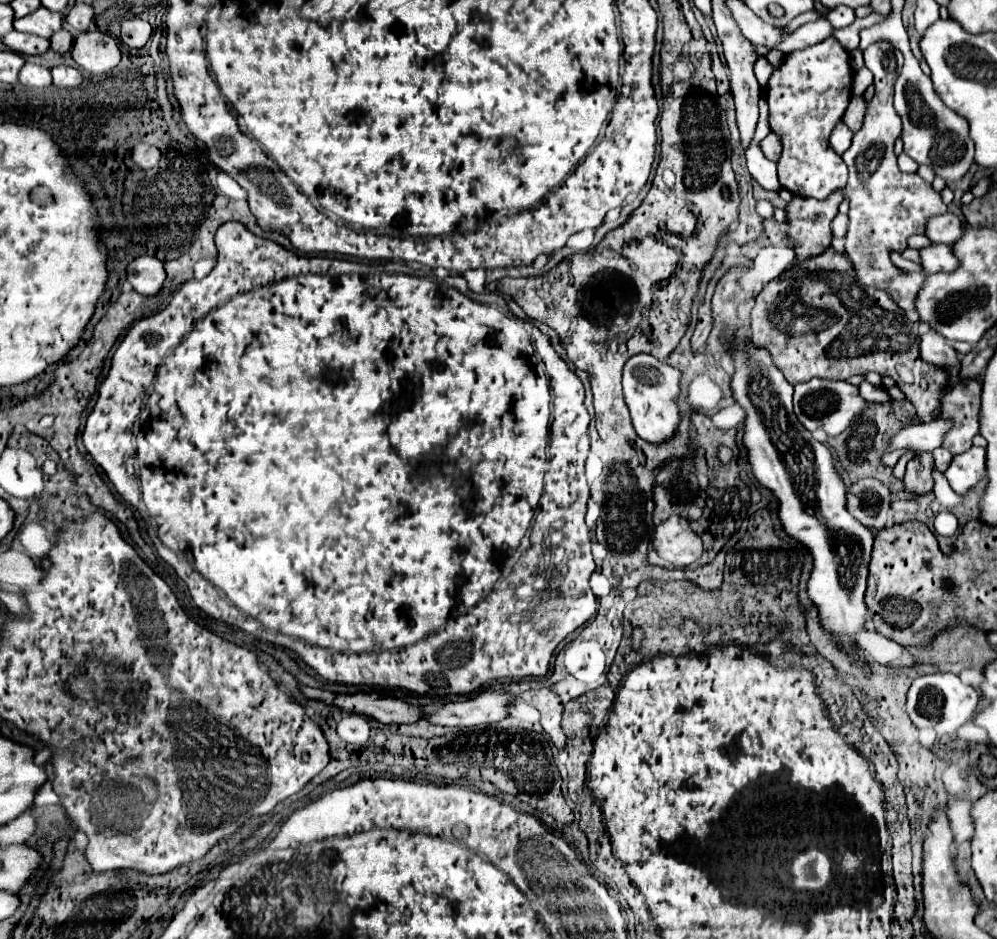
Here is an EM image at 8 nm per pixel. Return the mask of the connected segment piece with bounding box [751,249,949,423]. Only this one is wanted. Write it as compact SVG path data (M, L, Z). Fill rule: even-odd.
M827 249L813 259L793 265L767 283L755 297L755 307L751 311L753 343L769 351L773 365L781 369L791 385L809 381L811 377L849 379L867 371L893 377L915 405L917 421L935 421L941 397L949 385L949 373L921 361L917 321L911 321L897 305L891 309L889 299L881 295L881 291L863 289L853 279L854 271L844 253ZM799 299L803 305L801 313L815 313L815 319L807 315L793 317L793 313L799 313Z

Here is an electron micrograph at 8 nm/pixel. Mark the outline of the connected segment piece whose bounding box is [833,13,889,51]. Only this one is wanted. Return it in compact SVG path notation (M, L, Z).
M871 13L869 17L856 18L854 22L840 30L834 29L834 38L840 41L841 45L847 49L847 51L852 51L859 46L860 36L859 31L861 29L871 27L871 25L877 25L881 21L885 21L889 15L879 15L879 13Z

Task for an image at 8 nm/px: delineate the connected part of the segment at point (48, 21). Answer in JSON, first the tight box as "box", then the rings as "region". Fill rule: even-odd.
{"box":[15,7,61,39],"region":[[[39,7],[35,13],[29,13],[21,19],[15,19],[15,29],[23,33],[33,33],[49,39],[55,31],[61,29],[61,13],[53,13],[45,7]]]}

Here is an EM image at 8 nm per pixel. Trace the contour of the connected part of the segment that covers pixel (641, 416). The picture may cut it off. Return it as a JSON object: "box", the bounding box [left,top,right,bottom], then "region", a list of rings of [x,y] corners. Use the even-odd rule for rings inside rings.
{"box":[623,355,681,445],"region":[[[633,355],[623,369],[623,393],[625,393],[625,403],[631,411],[631,421],[633,429],[637,431],[637,437],[647,441],[649,445],[661,445],[673,439],[675,429],[681,421],[681,413],[677,407],[677,397],[681,393],[681,371],[661,363],[653,355]]]}

